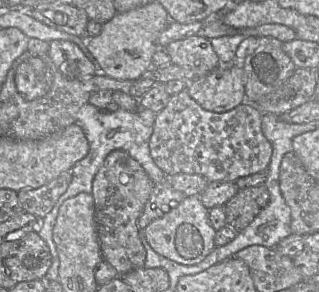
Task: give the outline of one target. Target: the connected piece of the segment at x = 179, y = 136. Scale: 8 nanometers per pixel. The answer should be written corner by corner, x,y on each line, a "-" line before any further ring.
187,88
170,97
168,104
156,113
149,142
150,154
155,164
167,175
197,174
212,181
235,182
240,177
266,172
273,148
261,129
262,114
246,100
230,111
215,113
203,109
192,99

